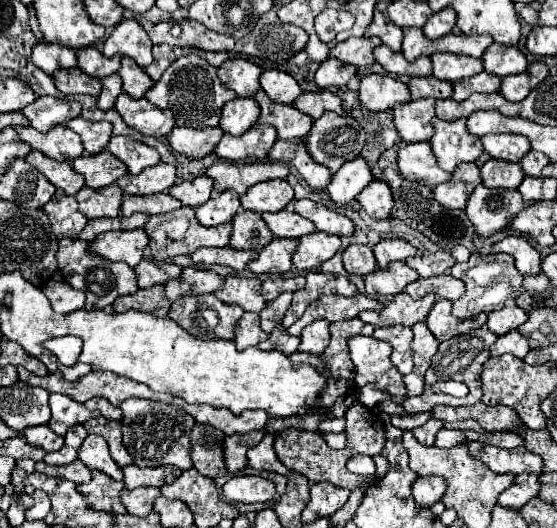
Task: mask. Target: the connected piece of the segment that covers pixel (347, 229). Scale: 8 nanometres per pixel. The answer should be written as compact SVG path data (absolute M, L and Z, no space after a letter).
M295 199L293 209L295 209L295 213L311 219L317 225L317 231L323 231L323 233L341 237L341 235L351 235L355 229L353 221L349 217L331 211L321 203L313 203L311 199Z

